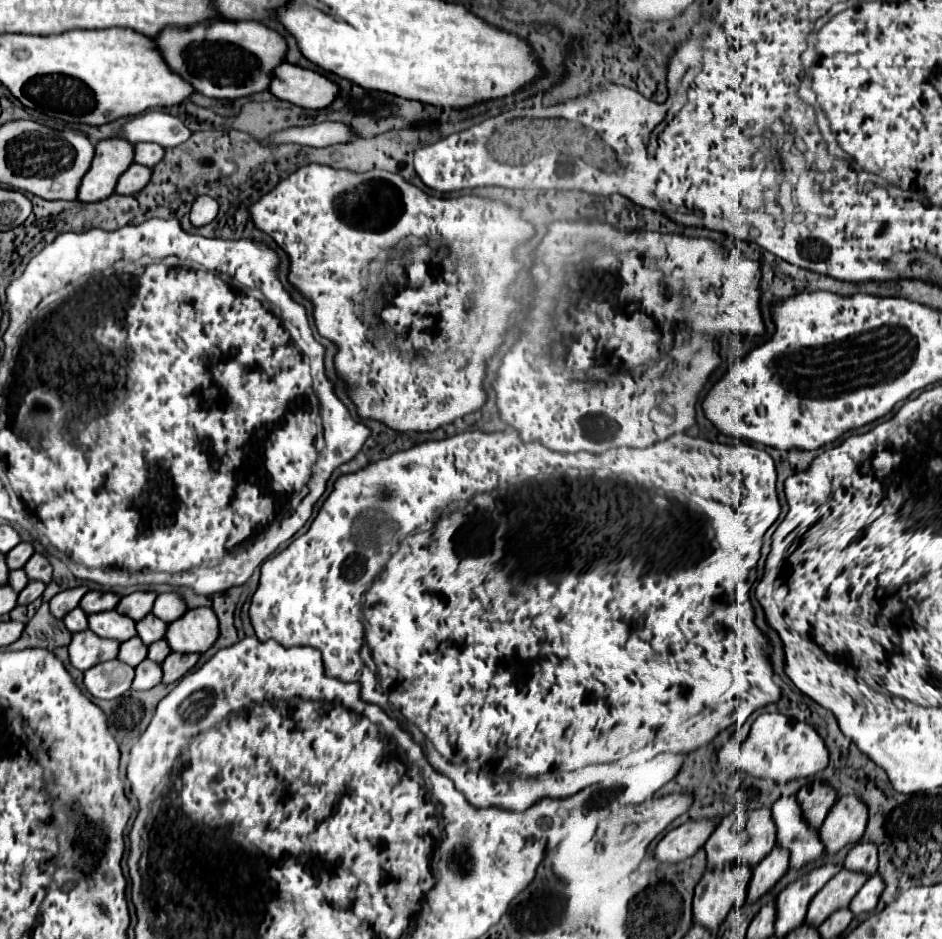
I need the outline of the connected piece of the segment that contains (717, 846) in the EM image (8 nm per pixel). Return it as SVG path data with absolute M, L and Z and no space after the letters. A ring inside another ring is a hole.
M756 809L756 811L734 811L728 817L724 817L710 839L706 841L704 849L708 855L708 869L724 867L734 861L748 861L748 865L760 863L776 845L776 825L772 821L770 809ZM736 823L742 823L742 827L736 827Z

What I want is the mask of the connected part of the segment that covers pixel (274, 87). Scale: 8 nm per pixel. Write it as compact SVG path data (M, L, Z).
M282 63L276 69L270 91L278 99L290 101L298 107L324 109L332 105L340 89L336 83L332 83L328 77L316 71L302 69L290 63Z

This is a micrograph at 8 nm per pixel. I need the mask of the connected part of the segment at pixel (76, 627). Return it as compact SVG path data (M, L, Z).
M76 607L76 609L72 609L64 619L64 625L66 625L66 629L70 631L70 633L78 633L78 631L84 631L84 629L88 629L88 619L86 619L86 613L80 609L80 607Z

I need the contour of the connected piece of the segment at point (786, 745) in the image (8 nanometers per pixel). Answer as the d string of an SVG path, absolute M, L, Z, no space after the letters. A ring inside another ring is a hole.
M772 713L772 715L760 715L754 721L748 739L742 745L736 739L728 741L718 753L716 769L720 773L738 771L750 777L762 777L762 779L774 779L778 783L788 783L796 777L814 775L822 771L826 765L828 765L828 749L812 725L796 723L786 715Z

